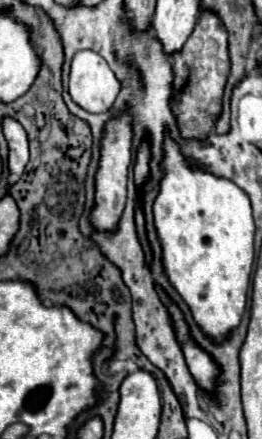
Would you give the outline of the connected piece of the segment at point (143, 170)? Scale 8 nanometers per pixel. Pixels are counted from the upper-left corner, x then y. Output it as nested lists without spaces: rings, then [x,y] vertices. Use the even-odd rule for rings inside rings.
[[[143,145],[139,155],[137,155],[137,163],[135,163],[135,183],[137,183],[137,187],[143,185],[147,175],[149,175],[149,149],[147,149],[147,145]]]

